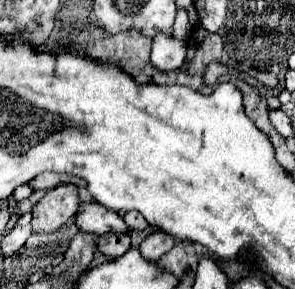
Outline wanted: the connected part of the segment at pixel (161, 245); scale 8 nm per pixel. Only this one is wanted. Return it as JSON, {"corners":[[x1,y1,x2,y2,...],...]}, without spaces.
{"corners":[[152,232,150,236,146,236,142,240,140,254,148,262,158,262,166,252,170,252,170,248,174,248,174,238,172,236,164,234,164,232]]}

